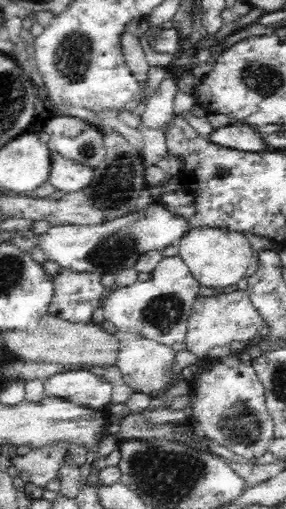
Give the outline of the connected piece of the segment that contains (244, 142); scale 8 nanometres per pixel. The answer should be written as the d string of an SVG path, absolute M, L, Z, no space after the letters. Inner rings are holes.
M230 123L213 130L208 138L222 147L232 147L242 151L261 152L267 150L267 143L261 133L246 124Z

